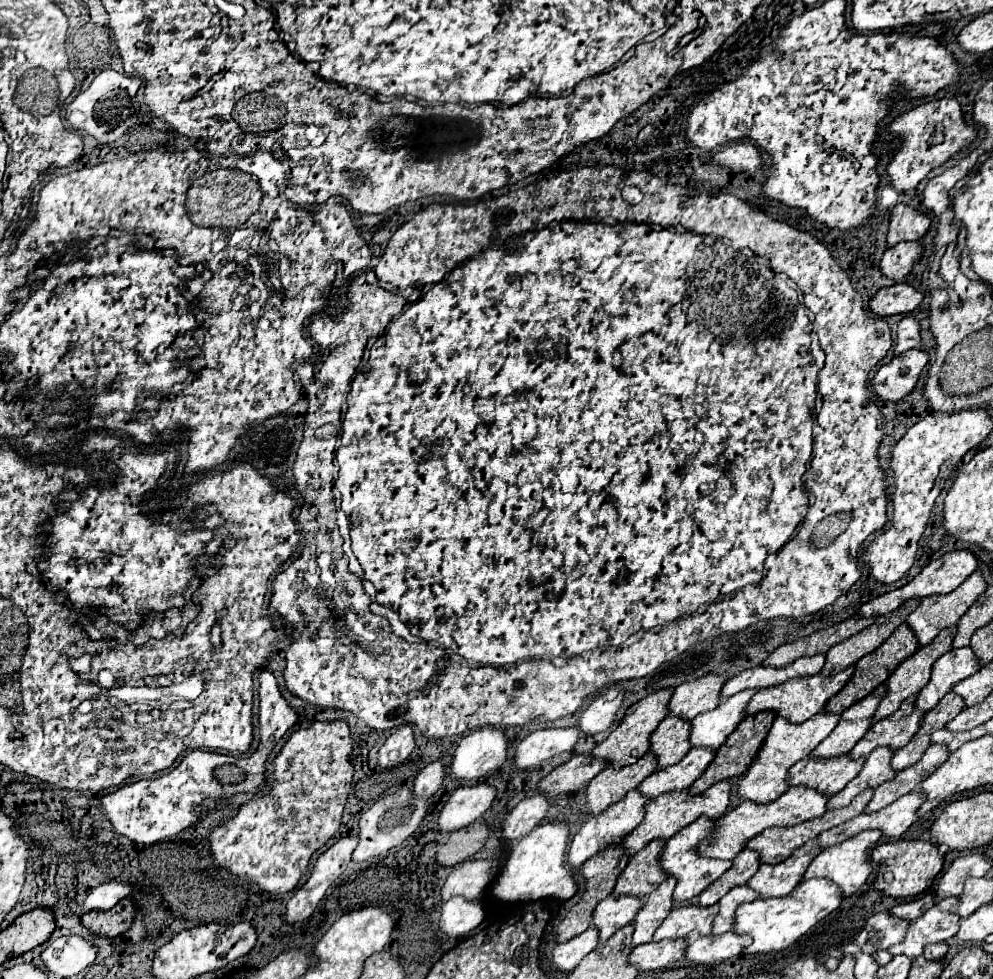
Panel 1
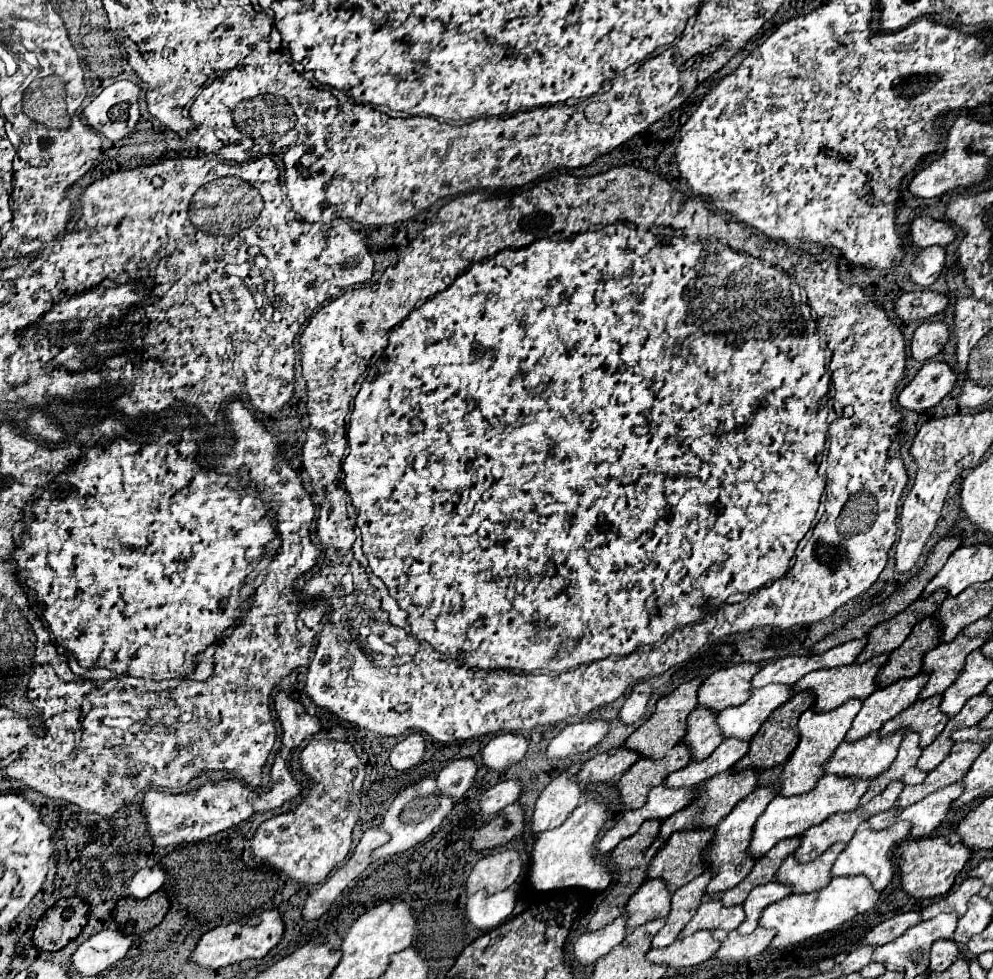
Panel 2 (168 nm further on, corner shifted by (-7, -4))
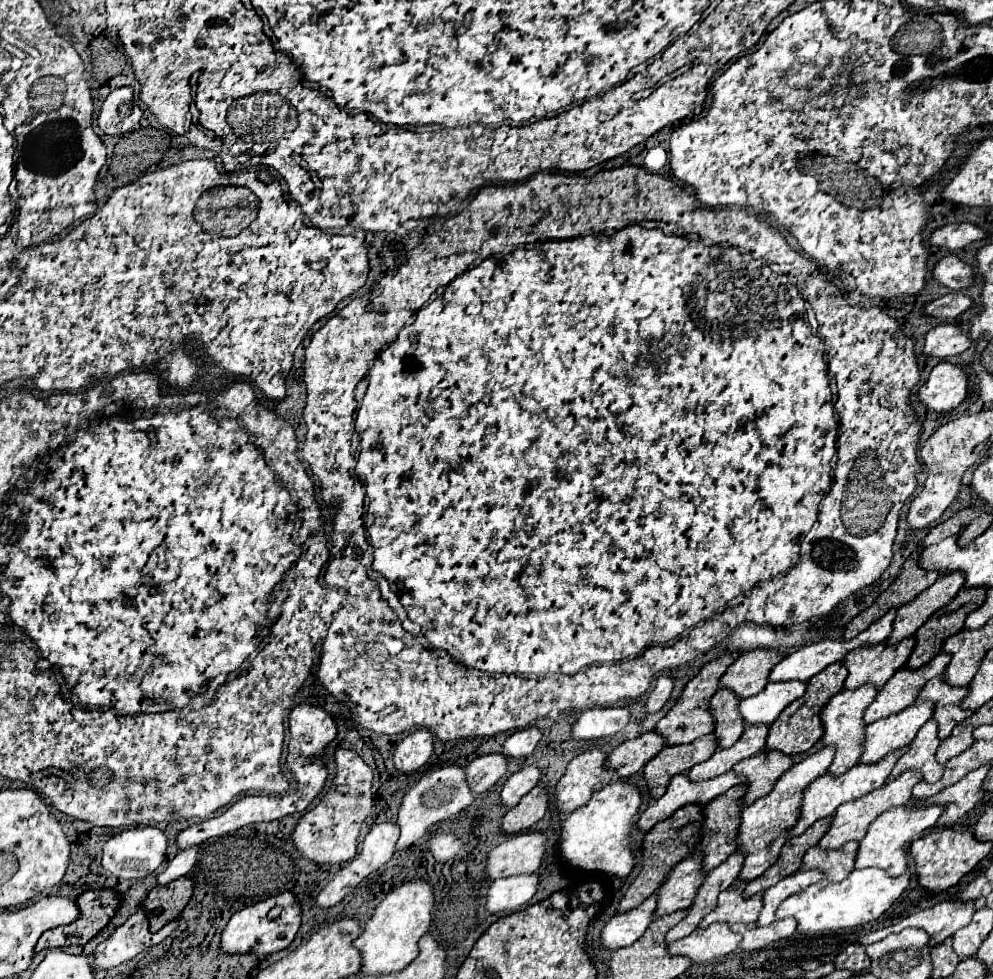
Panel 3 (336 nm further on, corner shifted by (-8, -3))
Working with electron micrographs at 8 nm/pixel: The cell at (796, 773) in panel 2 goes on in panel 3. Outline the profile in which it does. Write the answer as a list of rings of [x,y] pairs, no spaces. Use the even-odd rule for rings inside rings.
[[[872,685],[858,687],[858,691],[842,691],[834,695],[826,707],[820,711],[820,721],[824,735],[820,739],[822,747],[834,747],[834,763],[830,765],[830,775],[842,775],[846,769],[854,767],[858,763],[858,755],[862,753],[862,741],[864,741],[864,721],[862,721],[862,711],[874,701],[876,689]]]

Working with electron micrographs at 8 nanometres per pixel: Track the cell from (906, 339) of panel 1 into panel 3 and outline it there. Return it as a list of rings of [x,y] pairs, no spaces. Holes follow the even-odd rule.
[[[950,323],[936,325],[926,333],[924,339],[924,355],[936,357],[936,359],[946,359],[948,355],[960,355],[970,347],[970,339]]]

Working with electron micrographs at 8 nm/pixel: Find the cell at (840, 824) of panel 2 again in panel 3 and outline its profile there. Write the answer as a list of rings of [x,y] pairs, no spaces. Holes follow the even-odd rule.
[[[906,771],[906,773],[902,773],[898,779],[894,779],[892,783],[888,783],[888,785],[884,785],[884,787],[880,787],[880,789],[874,789],[872,793],[868,793],[868,795],[856,799],[856,801],[850,801],[850,803],[846,803],[846,805],[838,807],[838,811],[832,815],[832,821],[830,821],[830,827],[828,827],[826,835],[820,839],[818,845],[820,845],[822,849],[826,849],[826,851],[832,851],[832,849],[842,847],[842,845],[848,843],[848,841],[862,841],[862,837],[864,837],[866,831],[868,831],[868,825],[870,825],[880,813],[888,811],[890,807],[898,807],[898,805],[908,803],[910,791],[912,791],[912,787],[914,787],[918,781],[922,781],[922,773],[920,773],[920,771]]]

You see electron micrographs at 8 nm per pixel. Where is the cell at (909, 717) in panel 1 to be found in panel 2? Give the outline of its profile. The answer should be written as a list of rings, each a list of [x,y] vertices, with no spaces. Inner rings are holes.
[[[941,694],[931,696],[927,700],[917,700],[915,704],[911,704],[903,712],[899,712],[895,718],[887,720],[885,726],[881,728],[881,736],[893,734],[899,728],[907,728],[907,730],[919,732],[923,748],[929,746],[943,732],[945,724],[949,722],[949,716],[939,710],[941,700],[943,700]]]

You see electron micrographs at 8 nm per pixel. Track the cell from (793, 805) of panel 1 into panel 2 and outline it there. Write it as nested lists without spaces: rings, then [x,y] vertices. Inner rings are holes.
[[[827,774],[819,780],[819,784],[807,792],[807,794],[799,794],[799,796],[775,796],[769,806],[765,808],[765,812],[759,816],[755,830],[753,830],[753,840],[749,846],[749,852],[753,856],[763,856],[765,852],[769,852],[777,842],[785,840],[785,838],[793,838],[793,836],[801,836],[807,828],[821,824],[827,816],[835,814],[835,812],[849,812],[855,810],[859,806],[861,796],[867,792],[871,780],[863,780],[863,778],[843,778],[837,774]]]

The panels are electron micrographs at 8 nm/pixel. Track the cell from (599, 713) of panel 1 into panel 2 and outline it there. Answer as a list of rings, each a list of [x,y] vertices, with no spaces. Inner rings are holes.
[[[647,682],[637,684],[633,688],[633,694],[627,698],[627,702],[623,704],[623,708],[619,712],[621,722],[631,724],[631,722],[637,722],[639,718],[643,718],[647,714],[647,702],[649,702],[651,694],[653,694],[653,688]]]

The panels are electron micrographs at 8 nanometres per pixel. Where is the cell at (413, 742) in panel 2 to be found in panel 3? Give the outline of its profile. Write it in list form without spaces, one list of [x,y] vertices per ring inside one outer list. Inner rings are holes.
[[[418,729],[410,733],[396,745],[394,765],[398,771],[410,773],[420,769],[432,755],[432,735],[426,729]]]

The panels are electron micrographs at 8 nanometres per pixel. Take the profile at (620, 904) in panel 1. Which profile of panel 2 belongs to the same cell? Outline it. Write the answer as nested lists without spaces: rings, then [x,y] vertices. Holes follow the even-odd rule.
[[[647,880],[635,896],[629,898],[625,912],[629,912],[629,930],[651,922],[655,918],[669,916],[671,890],[663,880]]]

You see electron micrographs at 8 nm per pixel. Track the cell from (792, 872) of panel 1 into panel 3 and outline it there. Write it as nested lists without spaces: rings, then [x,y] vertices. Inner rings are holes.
[[[850,841],[834,851],[824,851],[820,847],[812,847],[802,857],[800,869],[820,869],[828,881],[842,881],[854,865],[854,857],[858,851],[858,843]]]

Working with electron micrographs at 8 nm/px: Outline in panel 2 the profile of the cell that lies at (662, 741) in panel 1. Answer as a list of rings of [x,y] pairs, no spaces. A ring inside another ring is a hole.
[[[699,706],[689,716],[689,728],[685,736],[685,744],[693,752],[693,760],[703,760],[711,756],[711,752],[725,740],[719,724],[717,724],[717,712],[709,710],[707,706]]]

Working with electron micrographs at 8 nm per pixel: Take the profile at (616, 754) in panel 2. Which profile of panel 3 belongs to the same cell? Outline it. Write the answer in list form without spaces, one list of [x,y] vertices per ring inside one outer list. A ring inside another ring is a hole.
[[[654,731],[644,733],[632,741],[624,741],[616,749],[612,749],[610,755],[606,757],[604,767],[616,771],[618,777],[628,777],[628,775],[640,771],[662,747],[664,747],[664,739],[658,733],[654,733]]]

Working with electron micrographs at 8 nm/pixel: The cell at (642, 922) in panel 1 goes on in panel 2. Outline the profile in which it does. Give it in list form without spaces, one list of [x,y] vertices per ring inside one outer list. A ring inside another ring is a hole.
[[[707,870],[673,894],[671,912],[667,916],[667,922],[665,922],[663,930],[659,930],[657,936],[653,938],[653,948],[665,948],[665,946],[669,946],[677,940],[679,932],[695,916],[703,896],[705,896],[705,888],[707,888],[711,878],[713,878],[713,872]]]

